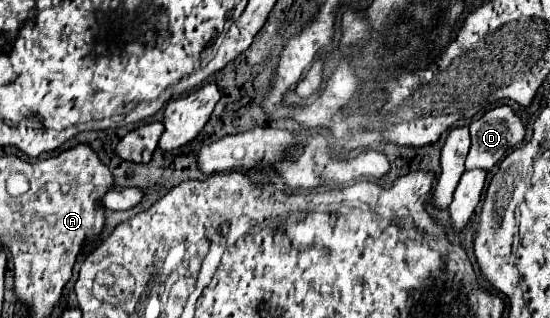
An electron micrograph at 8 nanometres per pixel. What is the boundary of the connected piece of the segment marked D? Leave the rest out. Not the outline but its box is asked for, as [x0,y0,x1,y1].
[465,105,525,171]

